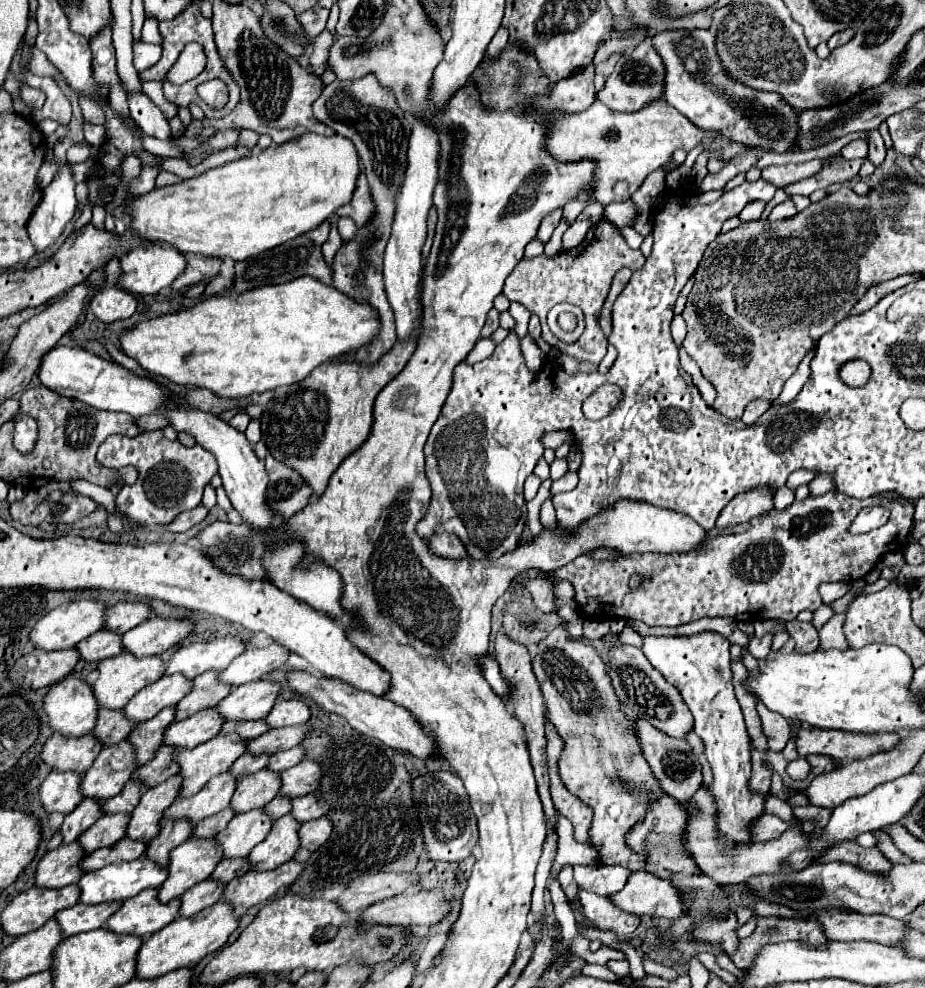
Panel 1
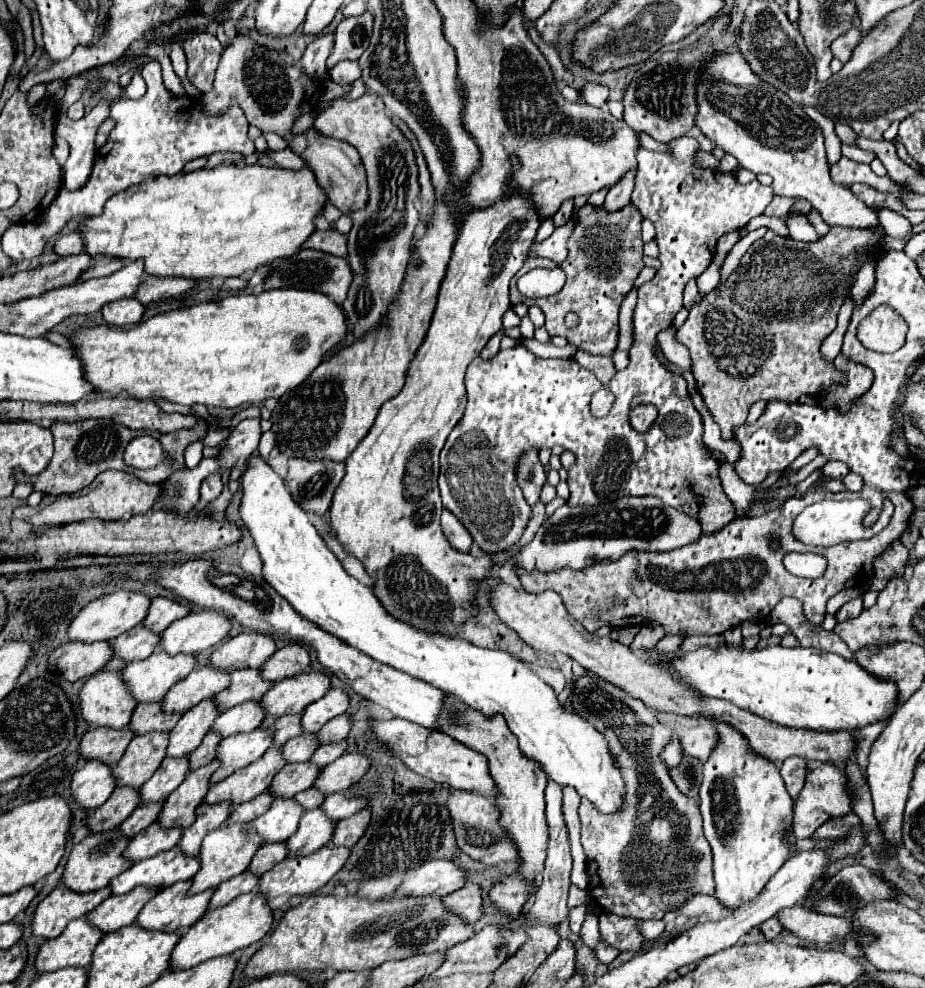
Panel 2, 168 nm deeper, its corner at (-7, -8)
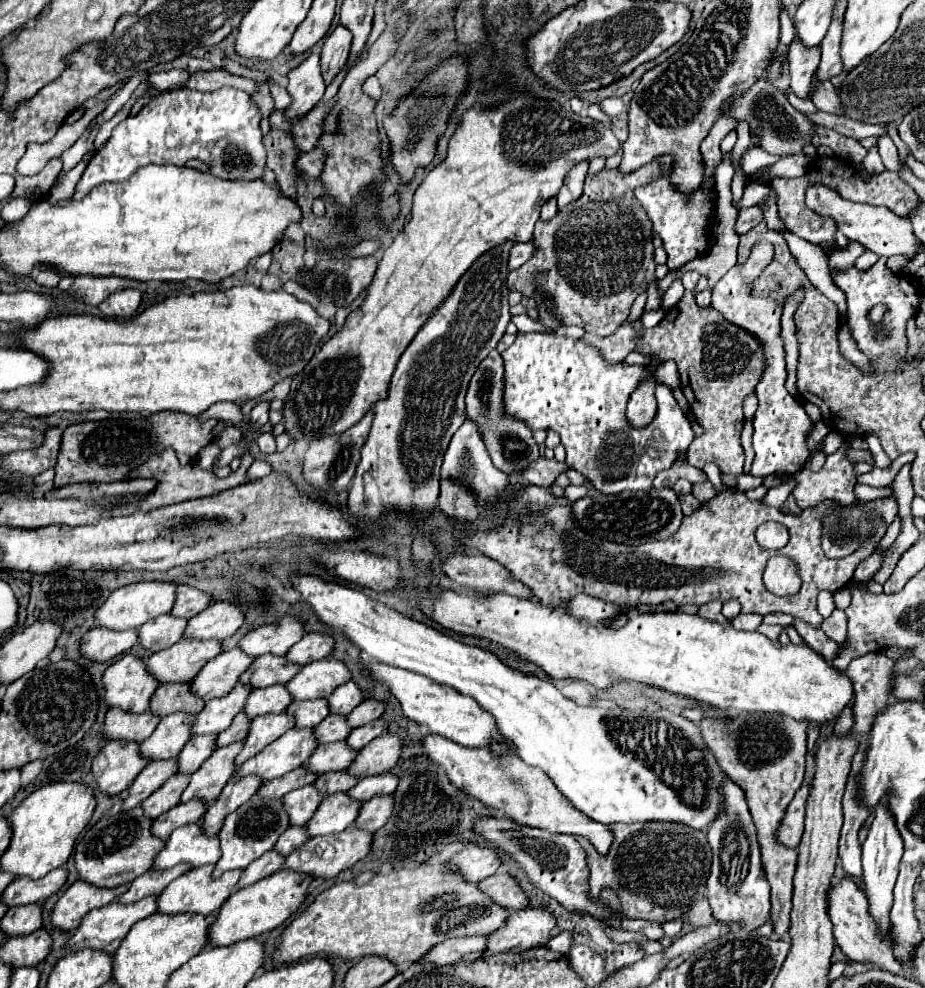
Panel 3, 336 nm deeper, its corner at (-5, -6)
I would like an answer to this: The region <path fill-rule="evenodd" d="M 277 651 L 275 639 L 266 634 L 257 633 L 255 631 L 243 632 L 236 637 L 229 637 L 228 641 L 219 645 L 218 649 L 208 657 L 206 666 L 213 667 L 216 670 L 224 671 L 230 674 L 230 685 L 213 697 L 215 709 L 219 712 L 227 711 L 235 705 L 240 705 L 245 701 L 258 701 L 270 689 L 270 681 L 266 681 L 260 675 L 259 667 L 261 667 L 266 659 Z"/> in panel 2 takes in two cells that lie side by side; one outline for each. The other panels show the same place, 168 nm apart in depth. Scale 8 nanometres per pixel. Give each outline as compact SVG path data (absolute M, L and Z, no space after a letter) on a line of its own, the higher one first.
M255 631L243 632L219 645L206 666L230 674L239 669L259 668L277 651L275 639Z
M259 668L232 671L230 685L213 697L215 709L222 712L245 701L258 701L272 684L261 677Z

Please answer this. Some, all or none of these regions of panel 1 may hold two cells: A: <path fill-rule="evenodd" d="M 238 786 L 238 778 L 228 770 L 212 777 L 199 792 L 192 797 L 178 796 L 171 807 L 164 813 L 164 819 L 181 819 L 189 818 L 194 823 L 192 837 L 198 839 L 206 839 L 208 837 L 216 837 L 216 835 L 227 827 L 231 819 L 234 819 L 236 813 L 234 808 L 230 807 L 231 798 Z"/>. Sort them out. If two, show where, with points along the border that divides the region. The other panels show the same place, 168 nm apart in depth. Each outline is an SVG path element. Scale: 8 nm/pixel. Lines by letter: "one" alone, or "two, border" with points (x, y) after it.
A: two, border (229, 806), (211, 814), (194, 824)

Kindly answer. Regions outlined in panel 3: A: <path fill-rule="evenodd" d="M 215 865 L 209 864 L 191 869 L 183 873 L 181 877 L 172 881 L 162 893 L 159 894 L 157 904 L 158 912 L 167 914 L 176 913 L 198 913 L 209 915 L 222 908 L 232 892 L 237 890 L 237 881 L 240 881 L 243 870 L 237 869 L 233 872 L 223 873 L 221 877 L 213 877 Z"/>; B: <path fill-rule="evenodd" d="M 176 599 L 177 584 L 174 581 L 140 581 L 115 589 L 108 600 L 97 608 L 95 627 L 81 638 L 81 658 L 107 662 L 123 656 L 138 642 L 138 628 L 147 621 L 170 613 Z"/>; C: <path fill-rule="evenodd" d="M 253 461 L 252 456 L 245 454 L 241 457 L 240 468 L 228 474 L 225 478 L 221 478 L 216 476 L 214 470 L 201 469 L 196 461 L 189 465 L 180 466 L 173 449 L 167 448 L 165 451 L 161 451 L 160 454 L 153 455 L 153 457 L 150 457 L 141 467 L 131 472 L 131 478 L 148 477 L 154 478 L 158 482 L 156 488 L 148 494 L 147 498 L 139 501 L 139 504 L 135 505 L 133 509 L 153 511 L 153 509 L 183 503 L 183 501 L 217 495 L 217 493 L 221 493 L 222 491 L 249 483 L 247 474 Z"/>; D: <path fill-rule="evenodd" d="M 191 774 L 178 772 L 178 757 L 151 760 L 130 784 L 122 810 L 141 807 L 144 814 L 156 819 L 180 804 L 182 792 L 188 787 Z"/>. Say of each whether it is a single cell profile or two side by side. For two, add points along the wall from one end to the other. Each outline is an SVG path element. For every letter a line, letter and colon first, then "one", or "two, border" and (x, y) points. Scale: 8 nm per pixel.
A: one
B: two, border (95, 626), (104, 626), (114, 630), (137, 629)
C: one
D: two, border (179, 772), (173, 774), (156, 788), (141, 803), (141, 806)

